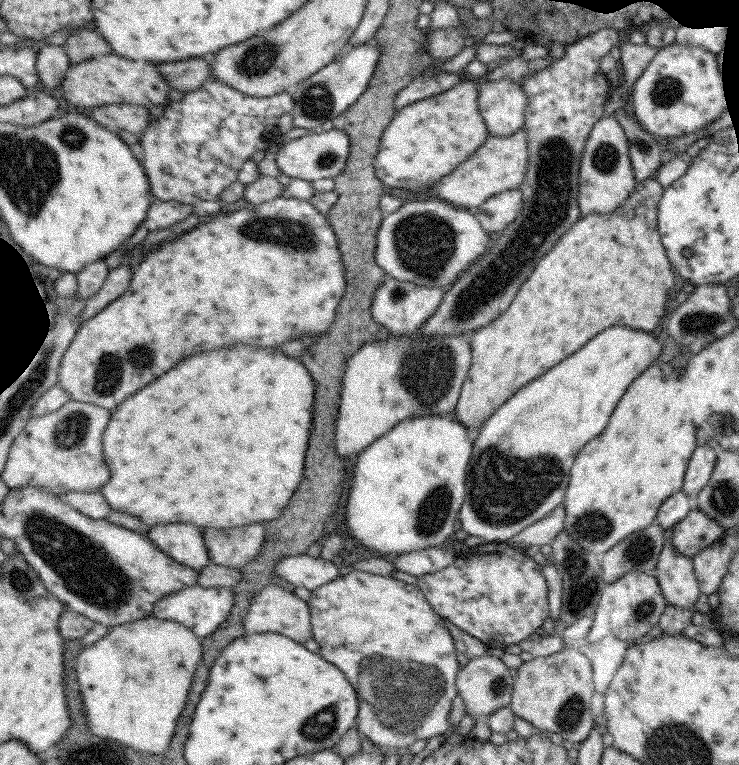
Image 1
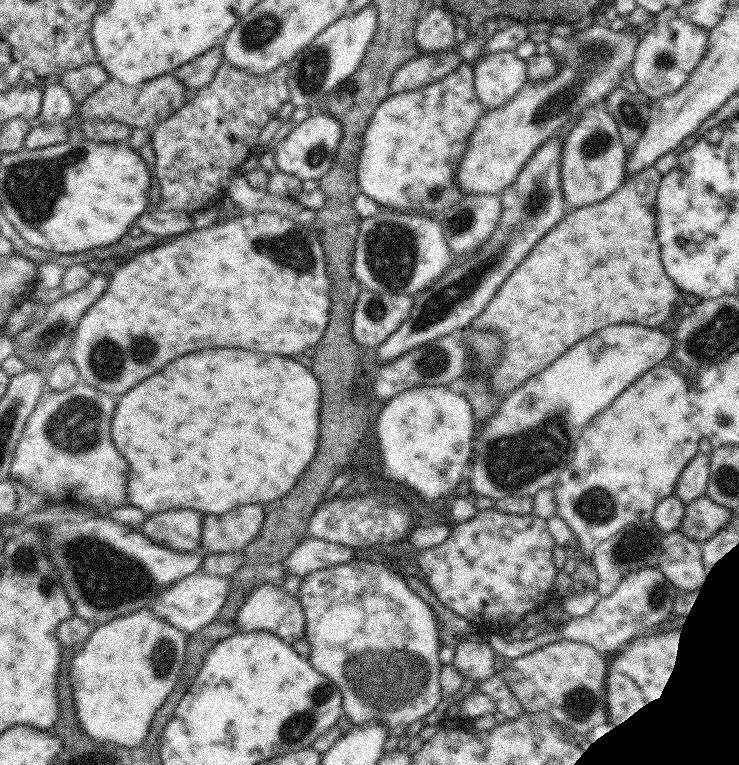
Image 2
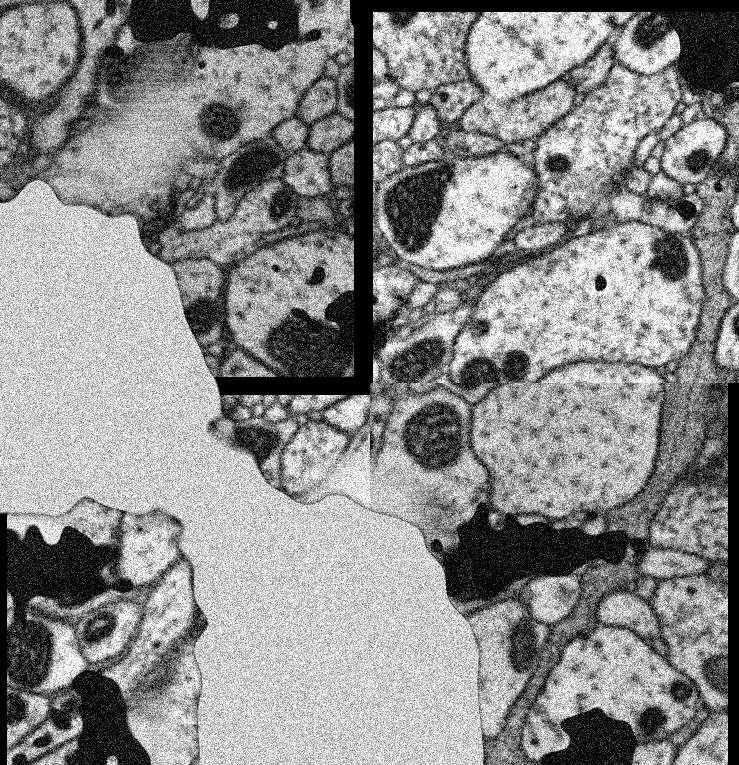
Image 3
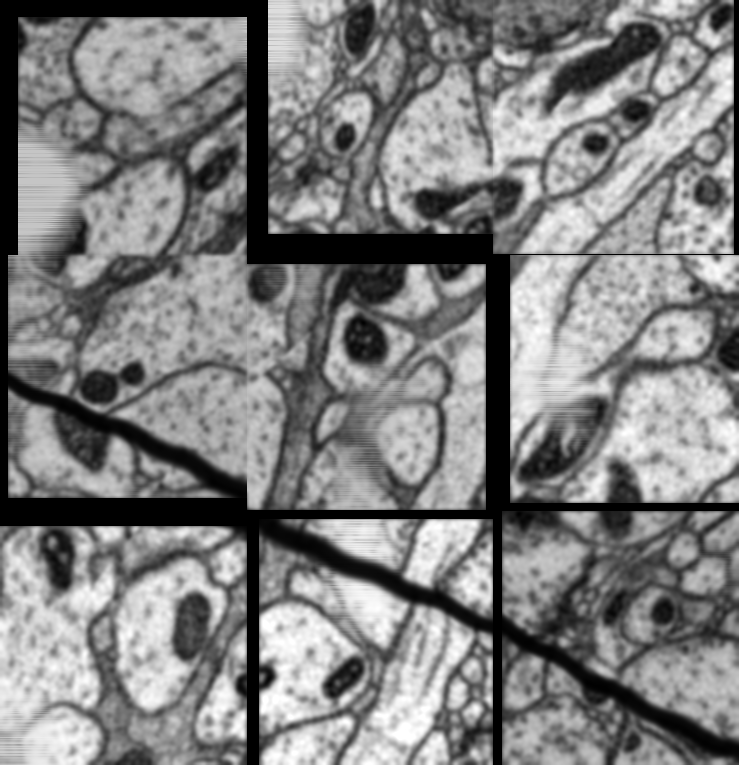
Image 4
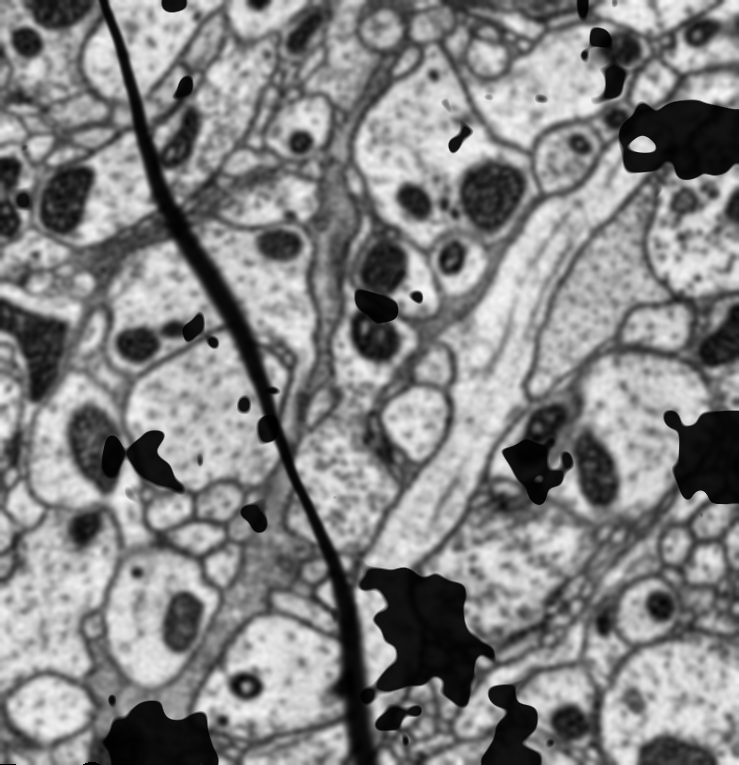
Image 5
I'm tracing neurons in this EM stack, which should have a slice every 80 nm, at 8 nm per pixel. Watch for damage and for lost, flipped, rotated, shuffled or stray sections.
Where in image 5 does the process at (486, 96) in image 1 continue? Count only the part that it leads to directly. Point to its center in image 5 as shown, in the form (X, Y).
(486, 59)

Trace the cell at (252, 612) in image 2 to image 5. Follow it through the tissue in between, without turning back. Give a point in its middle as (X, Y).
(310, 611)

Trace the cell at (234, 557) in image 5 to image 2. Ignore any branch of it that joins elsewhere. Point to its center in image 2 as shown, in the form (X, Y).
(195, 603)

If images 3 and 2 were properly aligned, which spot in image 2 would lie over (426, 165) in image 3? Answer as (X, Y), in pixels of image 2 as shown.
(50, 150)

